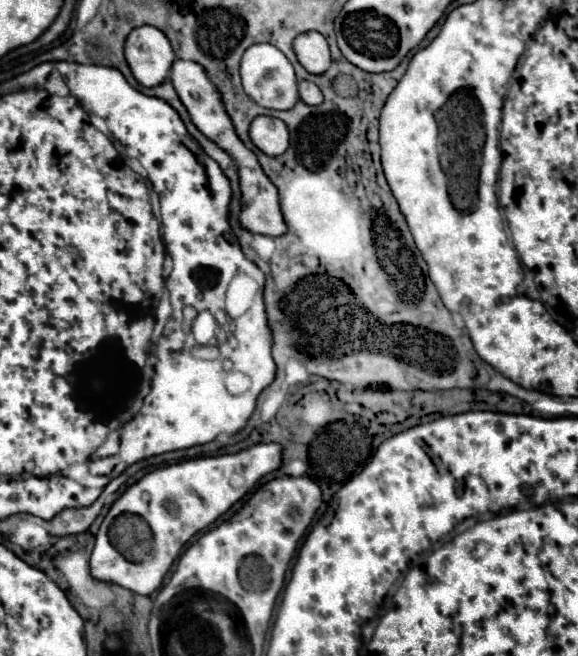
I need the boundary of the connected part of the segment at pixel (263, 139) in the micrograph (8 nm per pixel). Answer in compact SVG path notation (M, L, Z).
M258 116L250 124L252 144L268 156L280 156L288 148L288 128L282 120L270 116Z

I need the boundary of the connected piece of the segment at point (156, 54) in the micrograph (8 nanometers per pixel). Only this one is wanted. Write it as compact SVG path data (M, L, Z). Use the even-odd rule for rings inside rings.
M154 26L134 28L126 38L126 60L134 78L146 86L158 86L170 76L176 54L168 38Z

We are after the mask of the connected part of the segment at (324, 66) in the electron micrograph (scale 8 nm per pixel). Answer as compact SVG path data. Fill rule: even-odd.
M304 32L294 40L294 52L298 62L310 74L324 74L330 68L330 50L328 42L320 32Z

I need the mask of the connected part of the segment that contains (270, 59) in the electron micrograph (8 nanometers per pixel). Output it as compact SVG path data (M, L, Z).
M252 44L240 62L240 76L244 92L264 108L272 110L290 110L298 102L298 88L294 68L288 58L272 44Z

